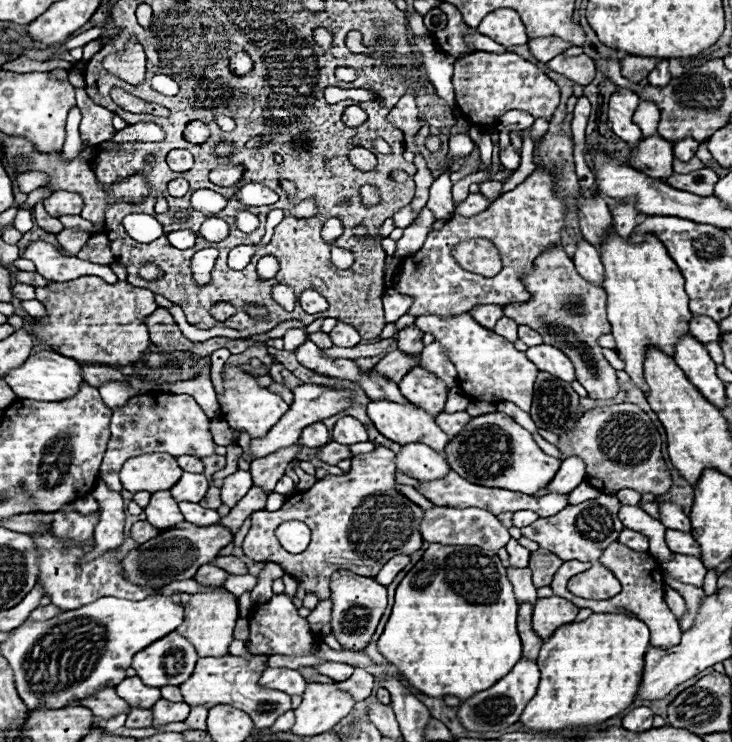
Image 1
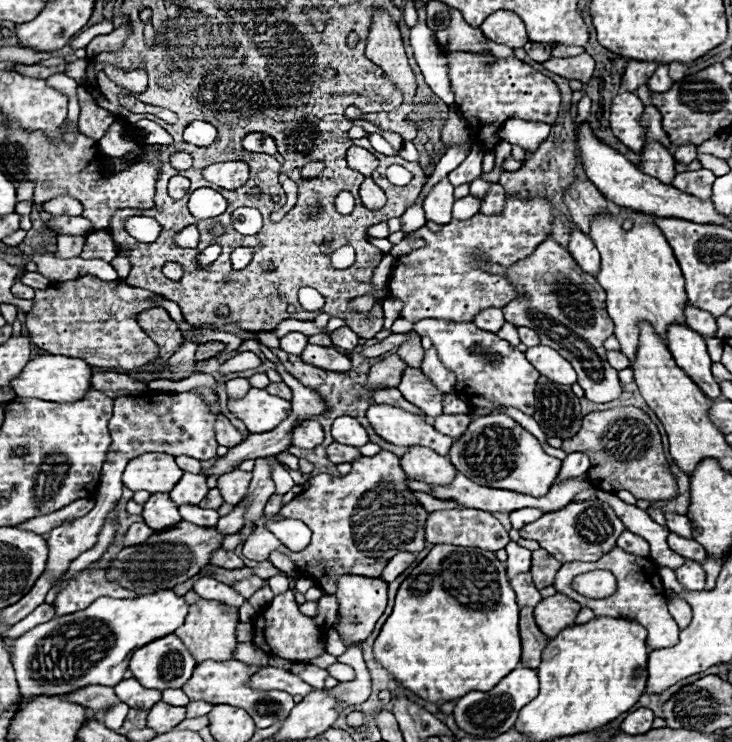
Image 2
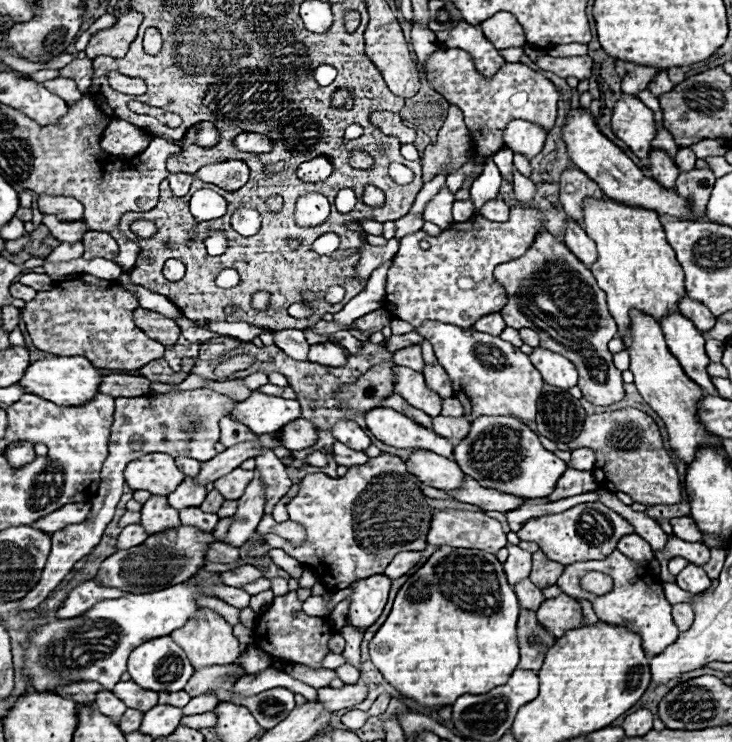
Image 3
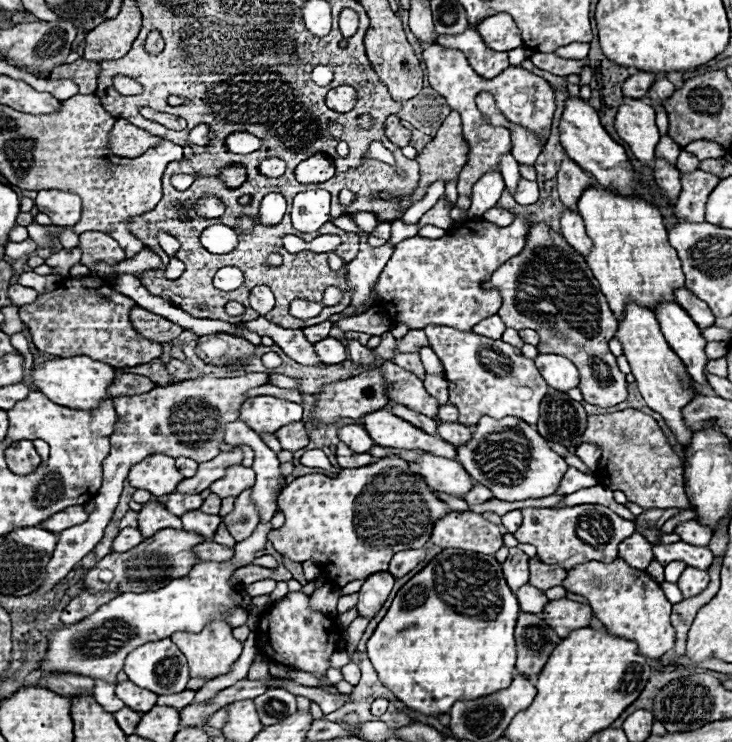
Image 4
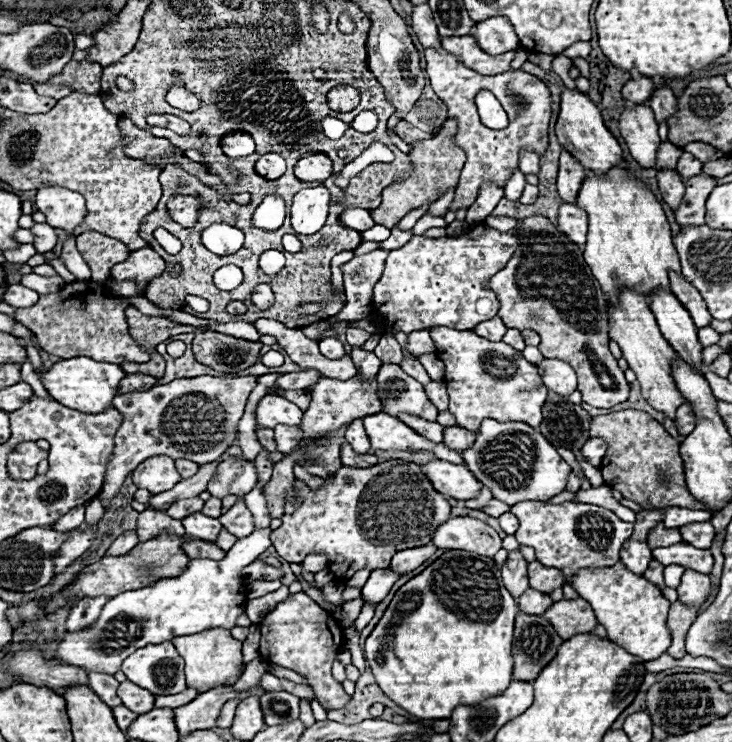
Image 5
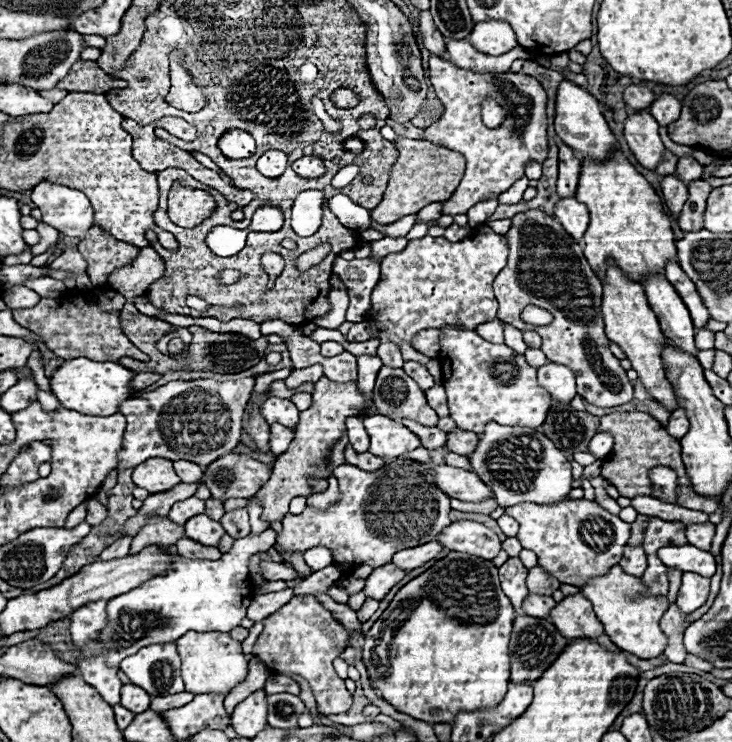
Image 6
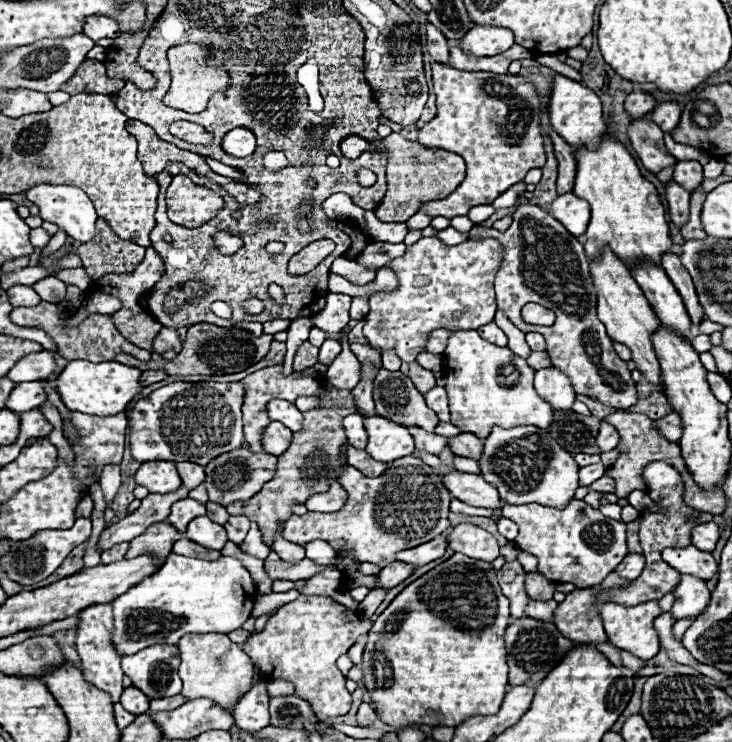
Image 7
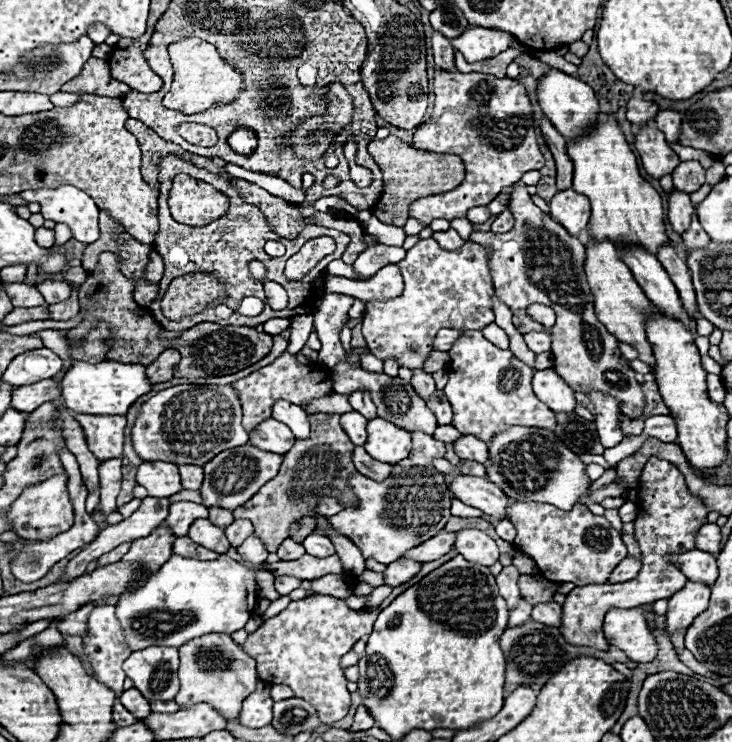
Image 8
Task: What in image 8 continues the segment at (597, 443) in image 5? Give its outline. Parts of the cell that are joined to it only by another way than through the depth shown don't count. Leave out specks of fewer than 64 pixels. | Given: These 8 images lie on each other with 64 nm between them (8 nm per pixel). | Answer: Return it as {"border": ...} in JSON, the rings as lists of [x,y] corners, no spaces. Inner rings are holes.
{"border":[[[588,392],[588,398],[596,406],[596,426],[598,426],[598,438],[604,448],[614,448],[622,440],[622,430],[618,428],[618,402],[612,396],[606,396],[602,392]]]}

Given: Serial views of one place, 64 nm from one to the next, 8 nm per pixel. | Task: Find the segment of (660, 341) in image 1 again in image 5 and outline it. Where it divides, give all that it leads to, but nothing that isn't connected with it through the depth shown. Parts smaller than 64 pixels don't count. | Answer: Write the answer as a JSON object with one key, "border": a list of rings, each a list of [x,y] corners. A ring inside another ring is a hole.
{"border":[[[614,168],[604,178],[588,176],[576,198],[588,214],[588,242],[584,260],[600,282],[610,304],[618,304],[624,288],[650,296],[656,288],[670,288],[670,272],[680,274],[680,258],[672,246],[670,226],[654,194],[626,168]]]}

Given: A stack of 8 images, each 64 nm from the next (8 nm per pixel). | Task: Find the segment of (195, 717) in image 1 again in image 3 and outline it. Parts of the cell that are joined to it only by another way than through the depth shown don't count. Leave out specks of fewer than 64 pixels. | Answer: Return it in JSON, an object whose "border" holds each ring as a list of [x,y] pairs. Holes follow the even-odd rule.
{"border":[[[214,694],[210,696],[200,696],[200,698],[192,698],[182,710],[186,716],[192,714],[204,714],[204,712],[212,712],[218,706],[218,700],[214,700]]]}

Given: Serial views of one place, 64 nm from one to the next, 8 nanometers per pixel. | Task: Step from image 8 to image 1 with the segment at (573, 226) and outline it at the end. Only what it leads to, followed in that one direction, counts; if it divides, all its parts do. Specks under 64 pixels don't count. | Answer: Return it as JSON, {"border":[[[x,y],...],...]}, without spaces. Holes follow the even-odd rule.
{"border":[[[586,240],[578,242],[578,250],[574,254],[574,264],[586,282],[590,282],[594,286],[602,286],[604,266],[600,262],[598,250],[592,244],[588,244]]]}

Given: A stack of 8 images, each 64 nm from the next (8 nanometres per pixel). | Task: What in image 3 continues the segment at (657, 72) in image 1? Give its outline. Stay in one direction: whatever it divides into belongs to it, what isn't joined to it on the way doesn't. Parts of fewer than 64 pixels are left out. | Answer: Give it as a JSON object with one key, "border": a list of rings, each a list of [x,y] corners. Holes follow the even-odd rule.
{"border":[[[658,70],[658,74],[654,76],[654,80],[648,84],[648,90],[654,94],[654,96],[660,96],[664,92],[670,92],[674,88],[674,84],[668,80],[668,74],[666,70]]]}

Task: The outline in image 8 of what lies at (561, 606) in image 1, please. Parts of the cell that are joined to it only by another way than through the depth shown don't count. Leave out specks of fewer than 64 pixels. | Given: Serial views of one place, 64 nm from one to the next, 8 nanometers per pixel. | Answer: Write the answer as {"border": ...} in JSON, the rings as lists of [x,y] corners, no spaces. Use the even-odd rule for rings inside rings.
{"border":[[[650,458],[640,476],[640,512],[634,520],[636,540],[642,548],[642,570],[640,574],[624,584],[598,584],[586,588],[574,588],[566,602],[562,604],[562,624],[560,632],[566,642],[574,646],[592,646],[598,650],[608,650],[608,642],[602,640],[602,620],[608,608],[634,608],[640,604],[650,604],[660,598],[670,598],[678,588],[686,584],[686,576],[668,564],[668,554],[686,552],[694,548],[694,528],[706,524],[708,508],[694,496],[690,496],[682,474],[674,464]]]}

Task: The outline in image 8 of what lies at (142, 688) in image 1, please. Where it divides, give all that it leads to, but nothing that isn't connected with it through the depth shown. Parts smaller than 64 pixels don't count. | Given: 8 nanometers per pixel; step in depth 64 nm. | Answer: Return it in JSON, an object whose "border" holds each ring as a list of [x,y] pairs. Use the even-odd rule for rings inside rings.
{"border":[[[136,688],[124,690],[124,694],[120,696],[120,702],[122,702],[124,708],[126,708],[128,712],[132,712],[136,718],[144,718],[146,714],[150,714],[150,702],[148,702]]]}

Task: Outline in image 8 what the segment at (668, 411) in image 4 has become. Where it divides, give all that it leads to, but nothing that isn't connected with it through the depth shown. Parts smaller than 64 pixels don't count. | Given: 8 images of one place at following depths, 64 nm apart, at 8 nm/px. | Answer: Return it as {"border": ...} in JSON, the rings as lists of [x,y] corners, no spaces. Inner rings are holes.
{"border":[[[608,240],[598,244],[594,242],[586,244],[584,270],[586,270],[590,290],[594,294],[594,308],[596,308],[598,320],[608,328],[610,334],[618,336],[620,342],[636,348],[638,360],[646,362],[650,366],[650,374],[654,374],[654,354],[652,354],[650,342],[646,340],[646,322],[648,322],[648,314],[652,312],[650,300],[646,300],[642,288],[638,288],[636,280],[632,278],[632,272],[620,260],[616,246]]]}

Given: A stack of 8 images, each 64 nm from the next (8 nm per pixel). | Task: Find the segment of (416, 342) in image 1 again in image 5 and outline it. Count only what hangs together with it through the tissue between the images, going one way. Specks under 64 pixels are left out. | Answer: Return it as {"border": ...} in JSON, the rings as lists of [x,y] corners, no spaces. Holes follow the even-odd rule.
{"border":[[[402,358],[400,368],[402,368],[406,374],[414,376],[414,378],[416,378],[418,382],[422,382],[422,384],[428,384],[428,382],[430,382],[430,376],[426,374],[426,370],[424,370],[422,364],[418,362],[418,358]]]}

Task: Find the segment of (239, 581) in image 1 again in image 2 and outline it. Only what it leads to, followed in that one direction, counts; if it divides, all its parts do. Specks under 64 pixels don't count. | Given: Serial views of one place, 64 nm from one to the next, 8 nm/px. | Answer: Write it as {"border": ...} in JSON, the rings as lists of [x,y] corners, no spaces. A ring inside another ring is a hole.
{"border":[[[248,576],[248,578],[244,578],[244,580],[240,580],[240,582],[236,582],[236,584],[230,584],[234,590],[238,590],[238,594],[242,594],[244,598],[250,598],[260,586],[262,586],[262,578],[258,578],[258,576]]]}

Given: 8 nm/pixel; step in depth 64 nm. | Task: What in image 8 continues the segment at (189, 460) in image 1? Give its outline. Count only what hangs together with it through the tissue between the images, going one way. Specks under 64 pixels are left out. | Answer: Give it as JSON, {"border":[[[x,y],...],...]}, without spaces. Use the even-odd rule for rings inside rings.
{"border":[[[180,464],[180,476],[182,476],[182,488],[186,490],[198,490],[202,486],[204,470],[194,464]]]}

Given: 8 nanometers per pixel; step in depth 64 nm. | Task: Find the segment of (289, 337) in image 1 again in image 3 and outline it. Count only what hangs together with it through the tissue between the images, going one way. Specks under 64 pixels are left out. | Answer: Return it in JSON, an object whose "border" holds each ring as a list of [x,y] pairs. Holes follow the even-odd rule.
{"border":[[[280,330],[280,332],[272,332],[276,346],[282,348],[290,358],[294,360],[304,360],[308,356],[308,342],[302,330]]]}

